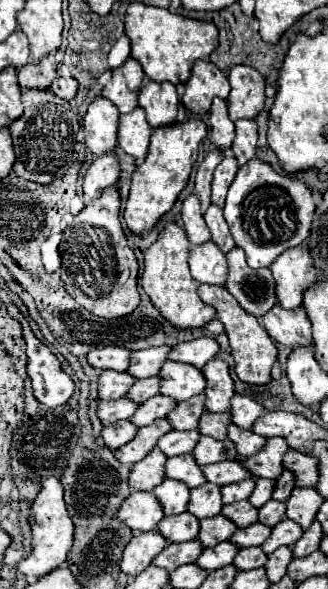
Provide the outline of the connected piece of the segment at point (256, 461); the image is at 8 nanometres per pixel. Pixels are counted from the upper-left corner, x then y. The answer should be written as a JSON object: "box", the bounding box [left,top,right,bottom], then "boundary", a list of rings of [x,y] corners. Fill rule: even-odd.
{"box":[237,438,289,480],"boundary":[[[269,438],[261,454],[255,454],[251,458],[237,458],[237,460],[241,460],[255,476],[277,480],[285,470],[281,466],[281,458],[285,458],[287,450],[289,446],[285,446],[285,438]]]}

